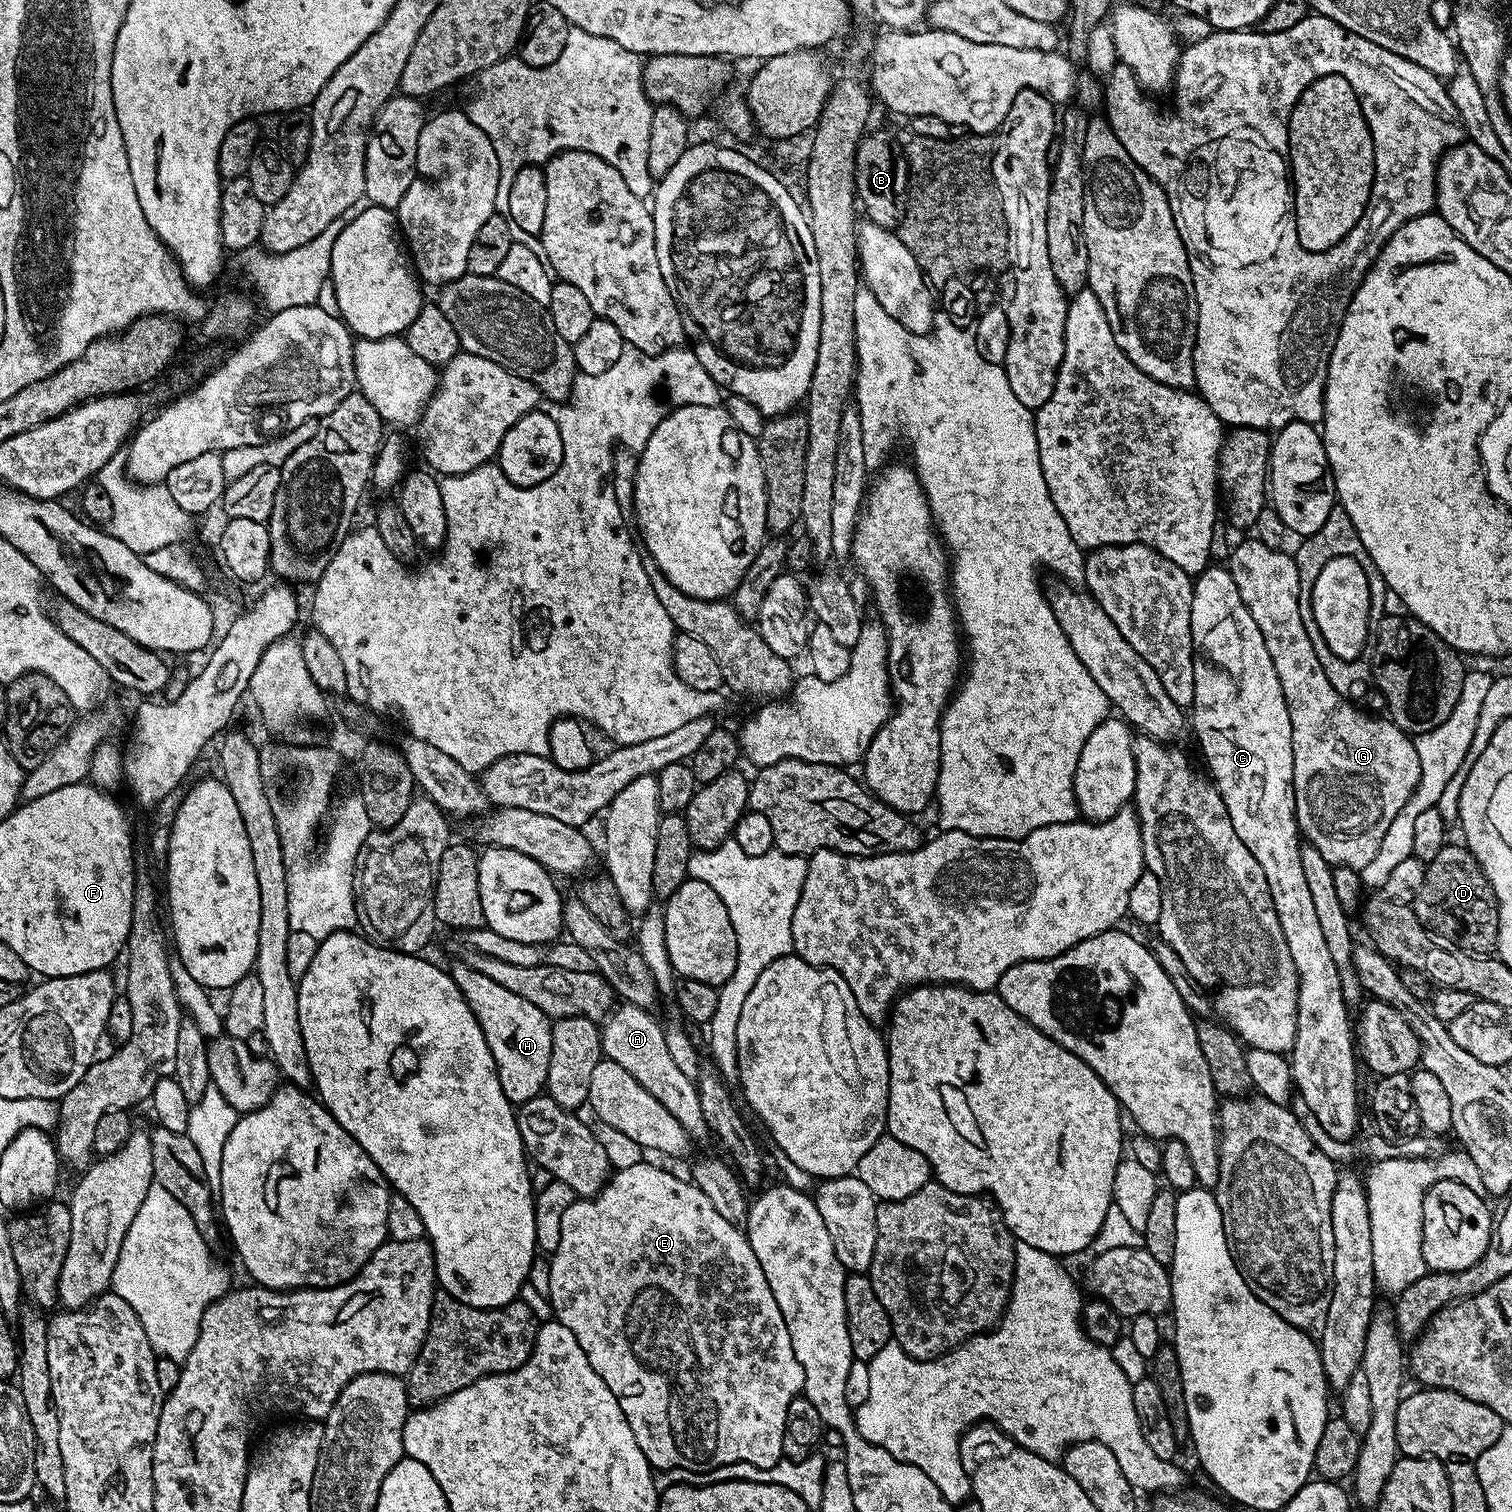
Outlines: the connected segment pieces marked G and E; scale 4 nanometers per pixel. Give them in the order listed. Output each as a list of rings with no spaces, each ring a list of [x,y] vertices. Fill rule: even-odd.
[[[1250,538],[1233,550],[1226,567],[1232,573],[1234,586],[1238,586],[1238,594],[1242,594],[1242,602],[1246,602],[1246,610],[1250,610],[1254,622],[1258,622],[1258,630],[1262,630],[1266,650],[1270,650],[1274,670],[1278,670],[1278,682],[1282,682],[1294,746],[1292,785],[1296,795],[1296,823],[1303,839],[1312,844],[1328,864],[1359,870],[1377,854],[1386,830],[1419,784],[1418,751],[1415,739],[1391,719],[1379,720],[1376,716],[1359,712],[1356,709],[1359,707],[1351,699],[1340,696],[1338,690],[1330,686],[1330,678],[1326,678],[1318,654],[1314,654],[1310,634],[1306,634],[1306,626],[1302,626],[1298,566],[1285,552],[1279,548],[1271,549],[1257,538]]]
[[[649,1162],[613,1171],[596,1196],[577,1198],[570,1210],[562,1214],[562,1238],[550,1260],[546,1295],[552,1302],[555,1319],[578,1338],[578,1346],[582,1346],[586,1358],[590,1358],[590,1366],[594,1366],[598,1378],[610,1386],[610,1394],[618,1398],[618,1406],[622,1406],[622,1414],[626,1414],[626,1422],[630,1422],[630,1430],[634,1430],[634,1438],[638,1438],[638,1446],[642,1446],[642,1454],[646,1454],[653,1469],[686,1467],[708,1471],[728,1463],[752,1463],[772,1470],[781,1463],[786,1410],[790,1410],[790,1402],[804,1391],[802,1366],[798,1358],[794,1358],[794,1346],[782,1310],[778,1310],[778,1302],[774,1302],[774,1294],[770,1294],[770,1282],[766,1282],[766,1274],[762,1274],[762,1266],[758,1266],[758,1258],[754,1258],[747,1235],[714,1210],[714,1202],[702,1194],[695,1182],[688,1178],[683,1180]]]

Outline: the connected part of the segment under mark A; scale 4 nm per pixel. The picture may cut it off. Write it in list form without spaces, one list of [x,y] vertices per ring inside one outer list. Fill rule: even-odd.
[[[617,1003],[608,1013],[600,1029],[600,1047],[607,1059],[618,1062],[622,1070],[630,1070],[634,1078],[645,1090],[650,1090],[674,1118],[687,1130],[689,1137],[709,1135],[708,1124],[702,1114],[702,1102],[698,1102],[698,1090],[695,1080],[686,1078],[682,1070],[678,1070],[670,1049],[666,1046],[664,1024],[652,1017],[647,1008],[639,1008],[628,1003]]]

